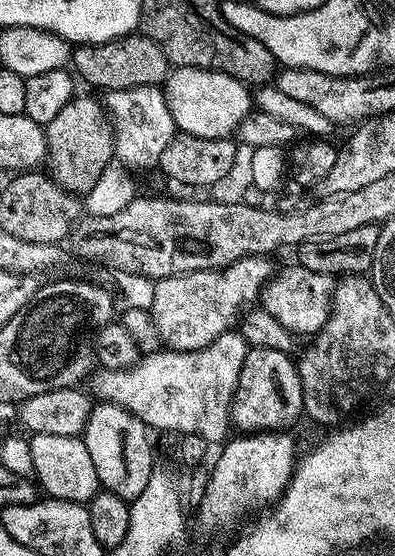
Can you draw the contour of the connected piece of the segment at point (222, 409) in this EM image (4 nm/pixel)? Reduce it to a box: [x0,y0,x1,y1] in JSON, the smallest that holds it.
[88,329,247,445]

